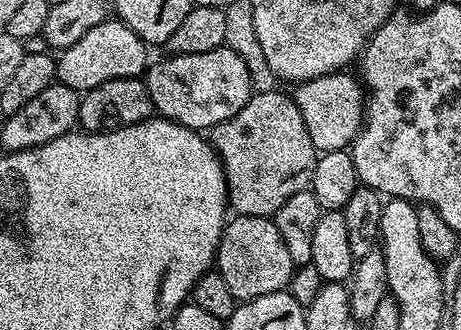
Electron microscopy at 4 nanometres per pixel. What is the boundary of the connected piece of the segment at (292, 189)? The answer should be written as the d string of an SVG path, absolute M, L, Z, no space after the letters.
M273 90L256 91L237 115L211 128L209 140L219 155L226 176L228 205L238 215L274 217L290 196L310 187L319 152L313 148L309 130L292 95Z

